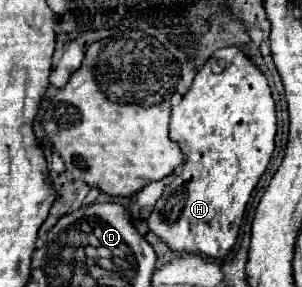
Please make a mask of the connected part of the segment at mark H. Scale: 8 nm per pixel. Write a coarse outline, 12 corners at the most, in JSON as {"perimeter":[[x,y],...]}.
{"perimeter":[[216,51],[172,107],[186,159],[148,217],[226,257],[274,151],[262,71]]}

